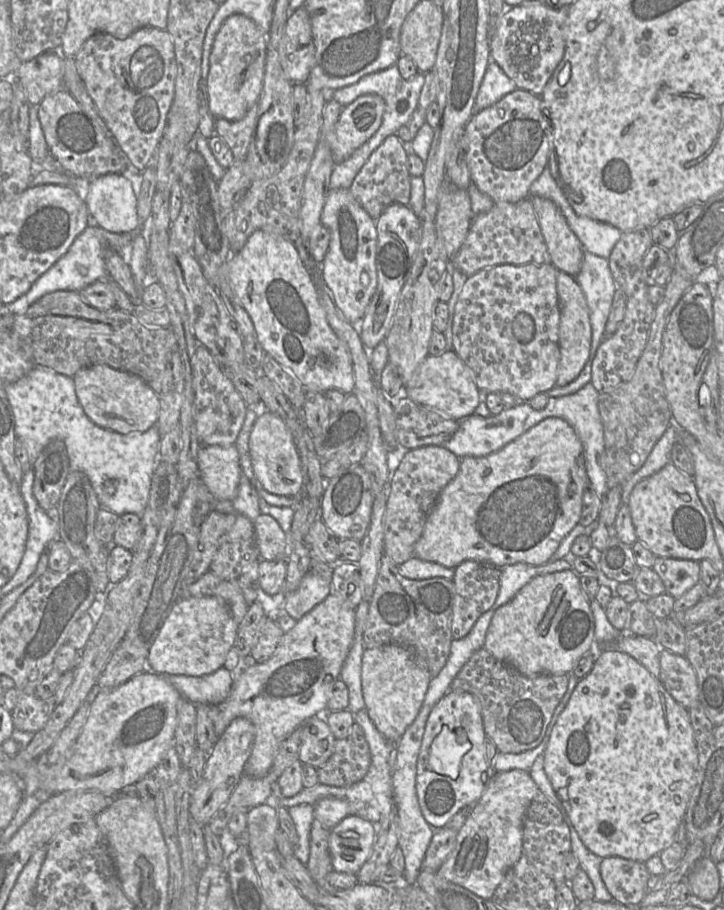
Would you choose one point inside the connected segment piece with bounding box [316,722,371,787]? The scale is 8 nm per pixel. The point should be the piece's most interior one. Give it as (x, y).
(349, 763)

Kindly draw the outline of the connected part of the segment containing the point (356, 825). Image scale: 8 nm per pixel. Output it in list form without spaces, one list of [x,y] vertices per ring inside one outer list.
[[[348,815],[329,835],[329,853],[336,872],[356,874],[369,858],[376,840],[376,825]]]

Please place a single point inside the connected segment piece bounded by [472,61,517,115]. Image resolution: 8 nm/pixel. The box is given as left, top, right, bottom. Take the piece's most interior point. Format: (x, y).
(496, 84)

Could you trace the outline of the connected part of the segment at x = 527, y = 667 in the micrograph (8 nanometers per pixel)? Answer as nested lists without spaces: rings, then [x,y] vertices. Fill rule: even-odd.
[[[573,569],[562,570],[533,578],[505,605],[494,613],[485,638],[484,647],[496,659],[507,663],[522,675],[568,675],[580,658],[593,647],[595,621],[590,601],[580,586],[580,575]]]

